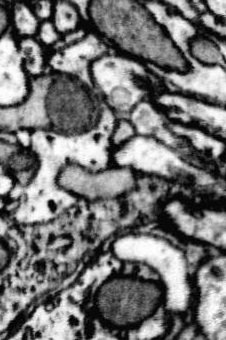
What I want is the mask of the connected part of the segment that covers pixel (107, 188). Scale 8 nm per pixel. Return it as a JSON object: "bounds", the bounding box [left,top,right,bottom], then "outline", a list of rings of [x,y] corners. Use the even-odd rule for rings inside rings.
{"bounds":[59,165,137,201],"outline":[[[67,165],[59,175],[59,185],[89,201],[121,197],[137,187],[137,173],[111,165],[105,171],[91,173],[81,165]]]}

